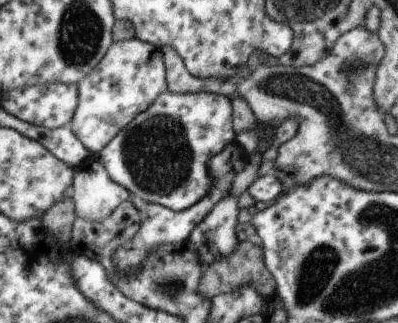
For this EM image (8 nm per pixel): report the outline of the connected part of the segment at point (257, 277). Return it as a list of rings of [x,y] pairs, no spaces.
[[[239,242],[237,248],[229,256],[225,254],[225,256],[219,256],[217,261],[213,260],[201,276],[199,296],[213,299],[220,294],[227,294],[229,291],[236,290],[240,285],[253,286],[266,303],[276,296],[275,280],[265,266],[262,247],[257,246],[257,244]]]

